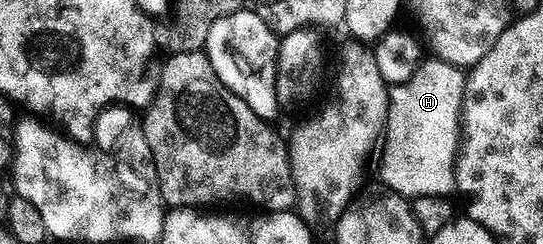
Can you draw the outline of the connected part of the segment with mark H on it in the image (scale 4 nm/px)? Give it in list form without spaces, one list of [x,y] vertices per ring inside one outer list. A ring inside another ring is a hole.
[[[431,56],[420,62],[409,80],[390,87],[387,129],[381,139],[383,159],[379,162],[379,174],[386,189],[402,194],[408,200],[447,196],[455,190],[455,155],[461,137],[466,83],[460,67]]]

